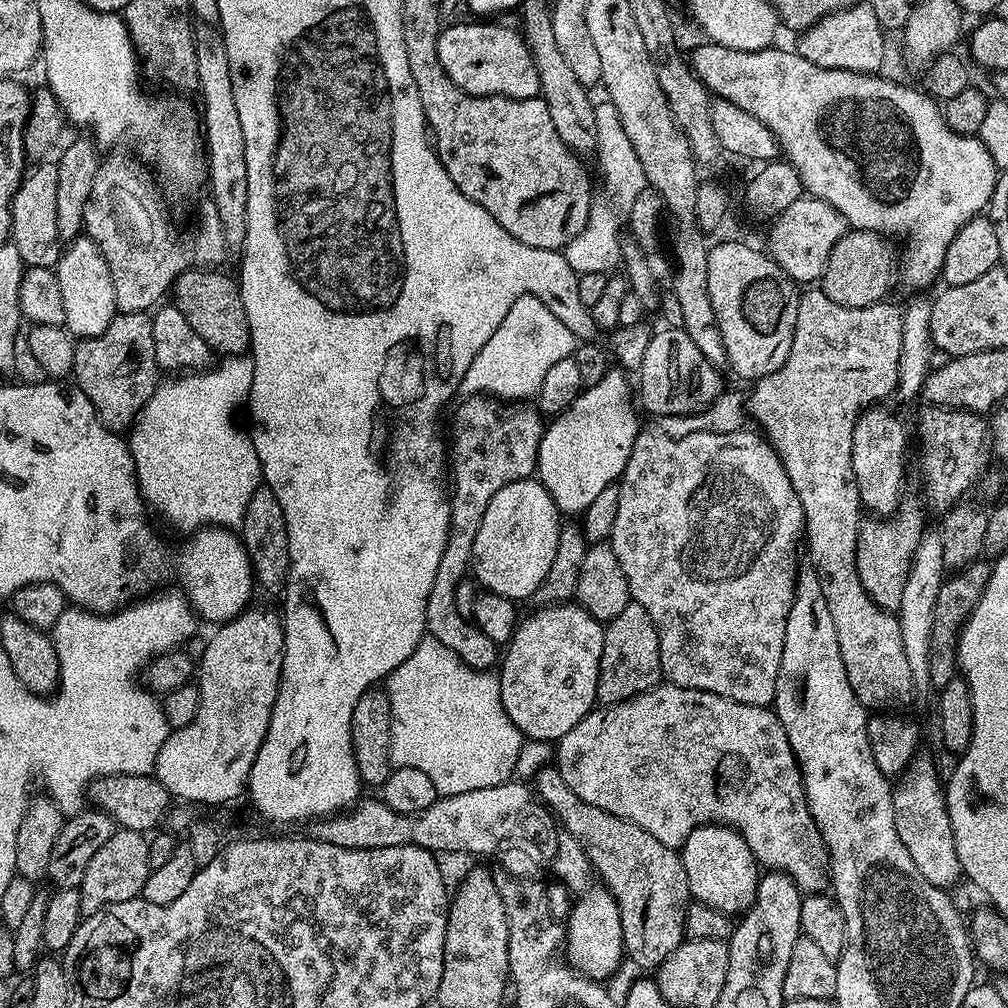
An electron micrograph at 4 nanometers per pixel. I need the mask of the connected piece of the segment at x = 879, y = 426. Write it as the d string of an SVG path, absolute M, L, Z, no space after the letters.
M873 406L861 412L858 422L854 422L852 443L852 465L860 502L876 518L893 515L902 503L900 491L904 488L904 455L908 452L908 432L903 422L884 407L888 406Z

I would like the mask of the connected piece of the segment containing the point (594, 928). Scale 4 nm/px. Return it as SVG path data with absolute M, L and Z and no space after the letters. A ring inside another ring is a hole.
M593 886L579 897L566 919L566 960L578 972L591 980L604 982L621 967L625 959L622 922L618 914L616 899L604 886ZM568 952L568 956L567 956ZM621 959L621 960L620 960Z

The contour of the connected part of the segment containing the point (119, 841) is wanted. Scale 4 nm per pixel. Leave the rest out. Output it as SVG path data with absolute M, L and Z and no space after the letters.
M117 827L110 842L106 842L106 846L102 846L102 850L98 850L94 858L90 858L90 866L86 866L86 874L82 874L79 887L85 914L97 912L118 902L135 900L140 896L142 886L154 867L152 852L148 849L148 839L145 833Z

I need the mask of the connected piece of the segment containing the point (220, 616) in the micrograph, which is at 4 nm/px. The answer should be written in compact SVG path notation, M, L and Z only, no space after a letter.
M205 526L189 535L184 544L184 549L180 552L180 584L189 604L192 605L192 611L197 617L215 622L232 620L249 607L254 589L254 577L252 575L252 563L248 560L248 551L244 549L244 541L235 531L219 526Z

